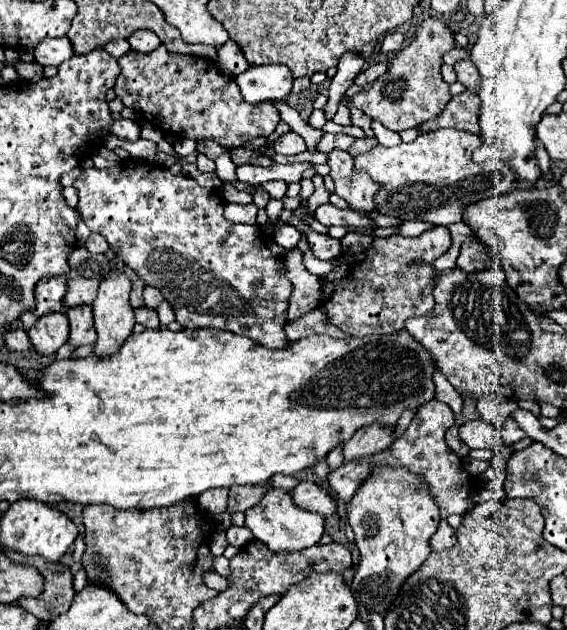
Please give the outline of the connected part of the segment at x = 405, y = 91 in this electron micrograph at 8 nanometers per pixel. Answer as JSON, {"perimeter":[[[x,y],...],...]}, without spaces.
{"perimeter":[[[427,17],[409,45],[389,59],[389,69],[385,75],[377,77],[367,89],[359,91],[349,99],[349,105],[363,111],[371,119],[379,119],[391,131],[405,131],[417,127],[433,117],[439,117],[445,105],[451,101],[449,85],[441,77],[443,55],[455,47],[451,27],[435,17]]]}

